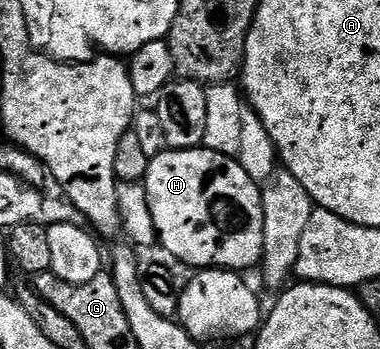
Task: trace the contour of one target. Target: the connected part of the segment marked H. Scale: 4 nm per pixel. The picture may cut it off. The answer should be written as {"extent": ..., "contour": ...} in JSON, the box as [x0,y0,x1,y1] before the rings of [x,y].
{"extent":[144,148,264,272],"contour":[[[205,148],[197,150],[172,150],[167,149],[160,156],[150,159],[150,167],[146,173],[146,181],[144,183],[146,195],[148,196],[148,208],[152,208],[152,220],[156,224],[156,232],[158,233],[158,242],[168,253],[174,258],[179,258],[186,266],[194,266],[193,268],[221,268],[223,270],[232,270],[235,272],[247,272],[259,265],[262,261],[262,253],[264,252],[264,204],[262,203],[262,186],[252,180],[252,176],[248,176],[248,172],[244,172],[244,168],[238,163],[237,158],[229,158],[220,152],[212,152]]]}

